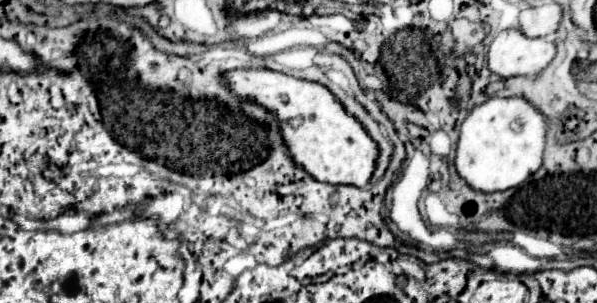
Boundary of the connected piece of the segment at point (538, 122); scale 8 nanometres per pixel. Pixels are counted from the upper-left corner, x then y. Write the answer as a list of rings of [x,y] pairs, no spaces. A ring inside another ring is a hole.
[[[489,98],[481,106],[475,106],[461,126],[461,136],[457,144],[455,166],[459,176],[479,192],[501,192],[523,184],[533,172],[539,170],[543,162],[543,146],[545,146],[545,128],[547,120],[537,112],[525,98]]]

